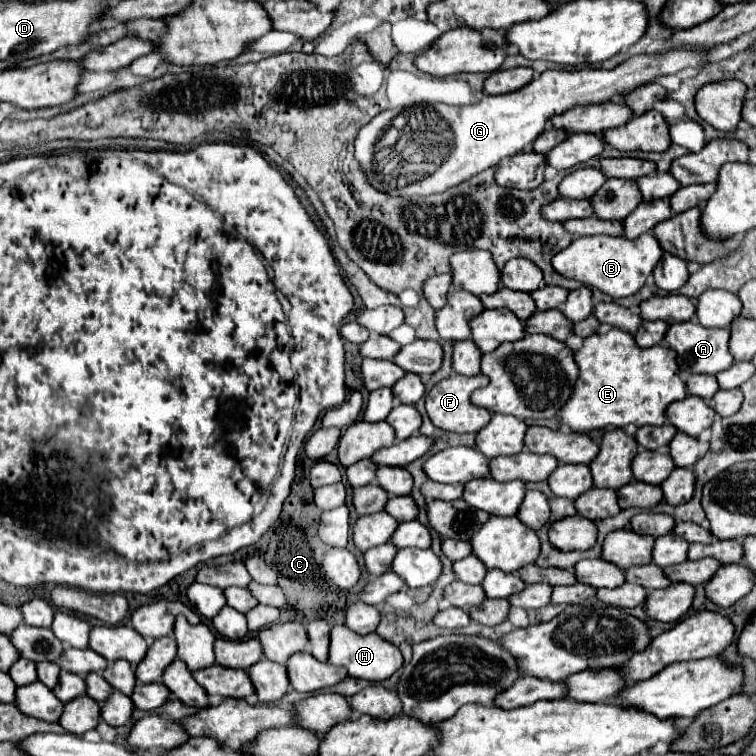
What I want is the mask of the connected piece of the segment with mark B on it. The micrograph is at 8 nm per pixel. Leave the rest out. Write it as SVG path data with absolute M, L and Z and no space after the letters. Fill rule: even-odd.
M650 232L638 236L636 240L628 240L624 236L582 236L572 240L568 248L552 258L552 268L564 278L572 278L590 288L598 288L612 298L626 298L636 294L644 286L646 278L652 274L660 258L662 248Z

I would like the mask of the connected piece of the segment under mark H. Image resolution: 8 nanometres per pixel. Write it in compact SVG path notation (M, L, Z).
M334 626L332 632L330 632L328 664L344 666L348 670L348 676L364 678L364 680L370 680L370 682L382 682L382 680L390 678L402 666L402 654L394 644L382 640L378 634L360 636L346 626Z

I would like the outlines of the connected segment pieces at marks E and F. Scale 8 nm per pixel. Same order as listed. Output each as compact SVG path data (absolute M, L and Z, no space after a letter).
M618 328L584 338L582 348L574 352L574 360L580 374L568 404L560 410L560 424L572 432L604 430L606 426L662 426L666 422L666 406L686 398L686 386L678 376L676 352L662 344L640 348L632 334Z
M452 374L444 380L440 380L426 396L426 414L432 420L432 424L436 428L442 428L446 432L456 432L456 434L466 434L466 432L480 432L488 420L490 420L490 412L476 408L470 404L470 396L474 390L484 388L488 384L488 378L478 374L478 376L460 376L460 374Z

